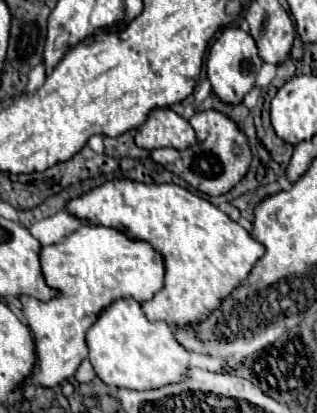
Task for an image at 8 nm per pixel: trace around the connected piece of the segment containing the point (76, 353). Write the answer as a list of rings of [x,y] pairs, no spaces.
[[[88,223],[70,233],[64,241],[42,247],[40,263],[46,283],[56,289],[56,295],[44,303],[32,299],[32,307],[28,307],[30,297],[20,297],[22,313],[34,333],[36,345],[36,367],[30,377],[24,379],[24,387],[56,387],[68,381],[88,357],[84,335],[98,313],[120,297],[134,297],[138,303],[148,301],[162,287],[164,279],[162,257],[146,241],[136,241],[116,229]]]

